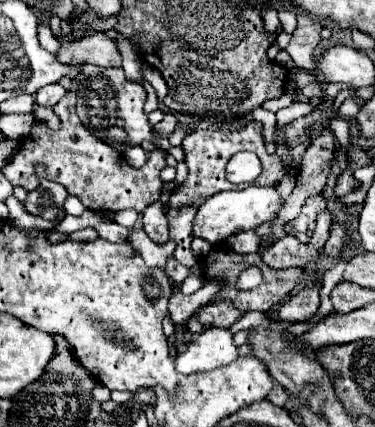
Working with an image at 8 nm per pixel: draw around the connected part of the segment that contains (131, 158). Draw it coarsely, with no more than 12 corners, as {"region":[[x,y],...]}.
{"region":[[129,148],[125,160],[131,166],[143,166],[145,154],[143,148]]}

